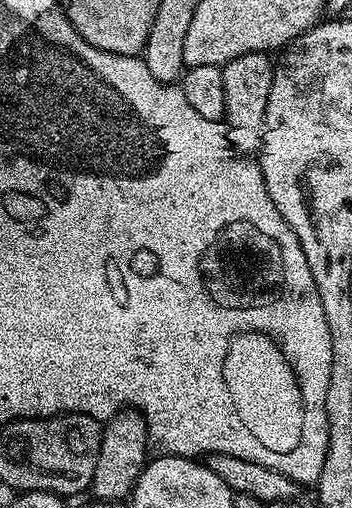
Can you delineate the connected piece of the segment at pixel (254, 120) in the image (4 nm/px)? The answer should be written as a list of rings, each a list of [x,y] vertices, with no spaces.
[[[265,52],[246,53],[221,66],[224,79],[224,103],[226,104],[224,130],[231,149],[242,155],[257,154],[262,147],[268,91],[272,91],[272,79],[276,68],[275,62],[272,63],[269,59],[270,57]]]

